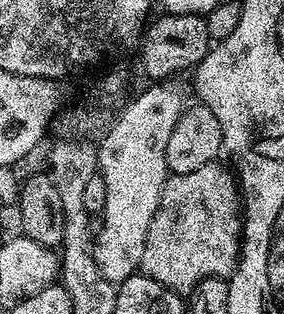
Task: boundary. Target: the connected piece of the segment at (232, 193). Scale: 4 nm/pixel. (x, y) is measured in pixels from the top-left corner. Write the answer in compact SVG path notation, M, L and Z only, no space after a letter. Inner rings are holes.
M219 162L207 163L202 165L202 169L190 169L190 173L169 174L160 191L160 204L154 213L154 221L150 221L150 229L146 233L140 271L181 297L191 295L203 279L228 279L240 261L242 196L235 174L220 166Z

